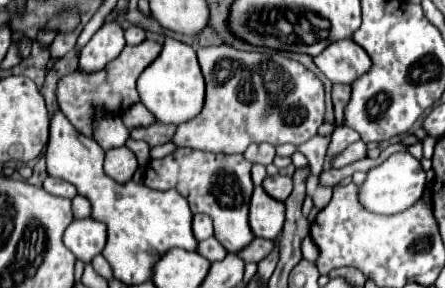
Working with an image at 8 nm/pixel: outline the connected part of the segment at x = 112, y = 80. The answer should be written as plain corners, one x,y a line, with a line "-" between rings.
145,39
143,43
135,47
127,45
115,61
107,63
107,67
103,71
97,71
95,75
83,75
81,71
73,71
61,77
57,85
59,109
73,123
73,127
77,127
79,133
83,133
85,137
93,137
93,113
95,111
103,111
109,115
123,115
131,105
141,103
137,87
135,87
137,77
159,53
161,53
161,45
157,41

